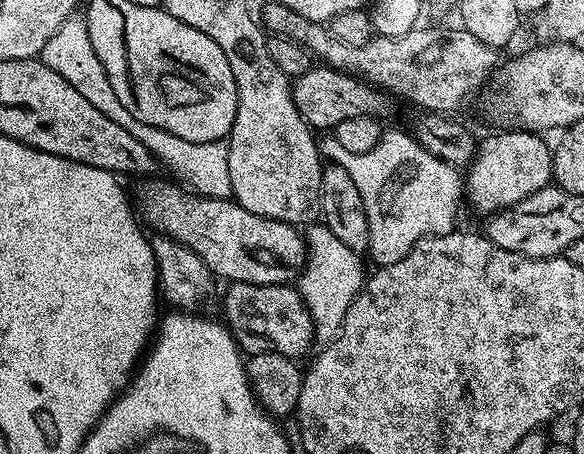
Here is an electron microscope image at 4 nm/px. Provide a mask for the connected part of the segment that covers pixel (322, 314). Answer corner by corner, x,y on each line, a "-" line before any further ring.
325,223
305,226
304,236
308,250
306,266
296,278
296,288
314,320
315,342
325,347
336,339
348,307
352,307
356,295
366,283
368,269
362,266
363,254
352,251
352,247
344,247

